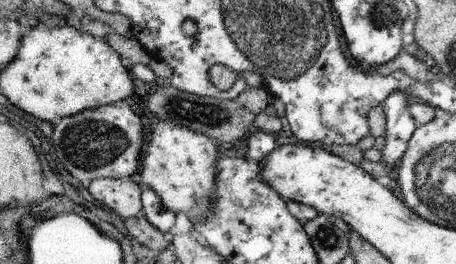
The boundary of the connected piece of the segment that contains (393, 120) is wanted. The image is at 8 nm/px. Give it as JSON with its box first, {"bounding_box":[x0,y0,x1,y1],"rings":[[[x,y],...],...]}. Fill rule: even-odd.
{"bounding_box":[382,91,418,167],"rings":[[[395,91],[384,104],[386,115],[386,144],[383,148],[382,163],[394,167],[402,159],[408,148],[409,140],[418,128],[410,116],[410,104],[415,98],[403,91]]]}

